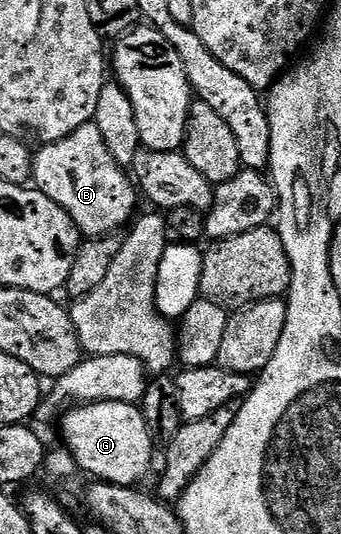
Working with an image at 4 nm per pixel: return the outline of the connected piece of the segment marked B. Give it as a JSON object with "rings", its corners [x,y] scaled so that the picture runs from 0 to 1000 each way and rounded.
{"rings":[[[276,227],[252,228],[226,240],[226,247],[117,272],[111,279],[97,288],[100,346],[144,367],[144,375],[191,390],[235,440],[299,446],[308,438],[358,433],[399,406],[402,350],[375,320],[320,292],[308,255],[296,255],[296,240],[284,240]]]}

